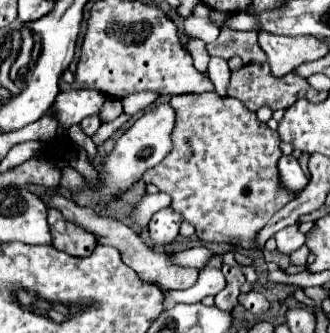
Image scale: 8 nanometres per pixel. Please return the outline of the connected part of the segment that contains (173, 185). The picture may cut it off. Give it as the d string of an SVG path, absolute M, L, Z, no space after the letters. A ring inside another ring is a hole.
M216 92L204 94L182 94L170 100L176 110L176 126L172 130L172 152L152 170L144 174L146 184L156 184L160 192L172 196L172 210L180 212L184 220L196 226L196 234L204 242L232 244L244 250L256 246L256 234L266 226L266 222L284 208L296 194L284 194L278 160L282 156L280 136L266 124L258 122L256 114L246 110L236 98L222 100Z

